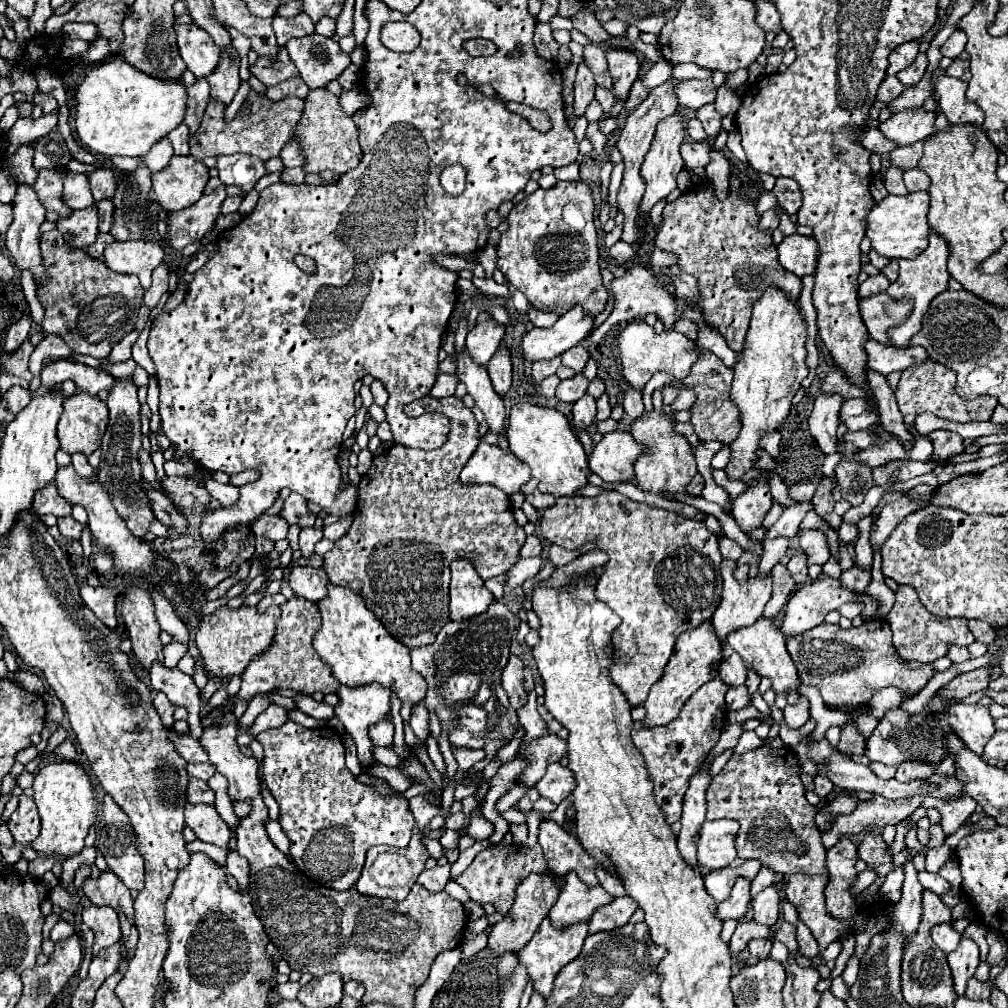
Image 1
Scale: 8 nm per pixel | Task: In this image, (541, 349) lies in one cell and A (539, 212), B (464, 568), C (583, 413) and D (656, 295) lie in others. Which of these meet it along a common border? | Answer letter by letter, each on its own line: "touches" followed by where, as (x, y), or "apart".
A: touches (583, 310)
B: apart
C: apart
D: touches (587, 336)

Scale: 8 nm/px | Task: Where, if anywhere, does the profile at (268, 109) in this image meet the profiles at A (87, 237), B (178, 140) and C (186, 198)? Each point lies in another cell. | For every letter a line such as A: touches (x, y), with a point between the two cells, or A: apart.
A: apart
B: touches (188, 144)
C: touches (194, 158)

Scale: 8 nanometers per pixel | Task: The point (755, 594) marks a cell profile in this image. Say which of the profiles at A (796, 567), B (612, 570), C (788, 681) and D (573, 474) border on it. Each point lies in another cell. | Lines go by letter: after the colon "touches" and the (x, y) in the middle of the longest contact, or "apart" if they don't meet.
A: apart
B: touches (721, 589)
C: touches (740, 628)
D: apart

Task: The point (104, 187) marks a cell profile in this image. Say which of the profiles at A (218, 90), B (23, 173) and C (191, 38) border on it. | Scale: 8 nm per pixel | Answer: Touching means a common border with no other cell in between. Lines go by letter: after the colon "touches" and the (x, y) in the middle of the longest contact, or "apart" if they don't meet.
A: apart
B: apart
C: apart

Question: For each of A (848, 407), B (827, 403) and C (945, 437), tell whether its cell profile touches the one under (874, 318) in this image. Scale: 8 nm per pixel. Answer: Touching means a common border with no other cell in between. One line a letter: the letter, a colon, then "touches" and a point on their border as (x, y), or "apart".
A: apart
B: apart
C: apart

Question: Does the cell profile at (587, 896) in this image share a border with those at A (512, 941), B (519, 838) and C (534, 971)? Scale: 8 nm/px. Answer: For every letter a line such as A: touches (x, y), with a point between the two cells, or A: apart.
A: touches (554, 904)
B: apart
C: touches (567, 925)

